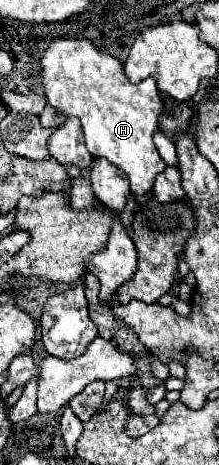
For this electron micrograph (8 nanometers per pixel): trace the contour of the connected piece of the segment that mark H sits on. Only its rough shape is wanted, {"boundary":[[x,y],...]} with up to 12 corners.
{"boundary":[[52,39],[48,103],[80,119],[88,151],[144,195],[166,167],[149,77],[90,39]]}

